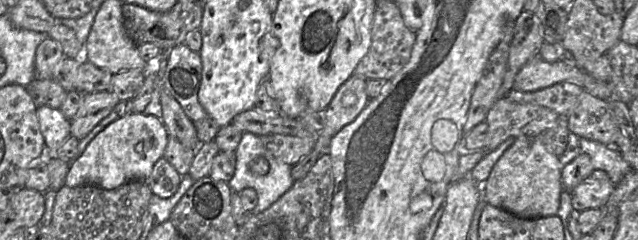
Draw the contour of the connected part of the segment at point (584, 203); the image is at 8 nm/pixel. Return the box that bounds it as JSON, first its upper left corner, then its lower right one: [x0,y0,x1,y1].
[570,170,615,210]

